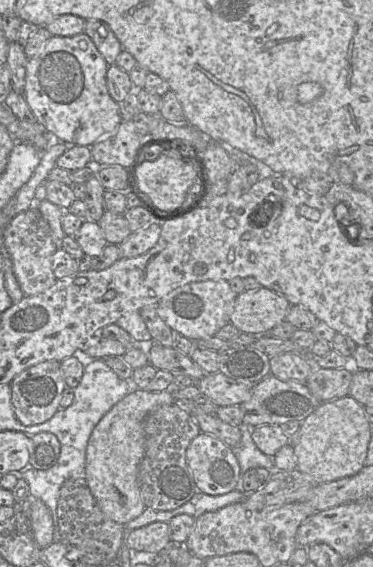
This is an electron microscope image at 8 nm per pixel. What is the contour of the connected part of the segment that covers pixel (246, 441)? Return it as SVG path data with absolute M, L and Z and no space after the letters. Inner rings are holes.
M241 425L239 428L241 429L241 441L238 446L232 449L243 473L253 468L265 468L271 474L277 471L285 471L277 469L272 457L265 455L258 449L251 436L253 427Z

